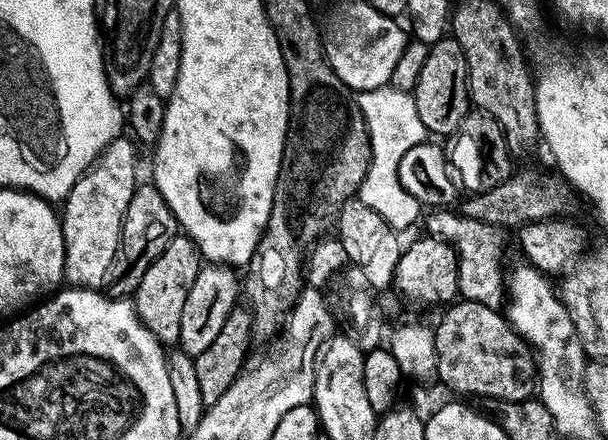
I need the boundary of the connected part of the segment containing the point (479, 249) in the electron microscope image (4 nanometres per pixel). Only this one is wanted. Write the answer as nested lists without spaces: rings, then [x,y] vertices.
[[[436,209],[429,215],[432,216],[428,219],[427,234],[431,238],[450,244],[456,252],[459,294],[475,303],[499,308],[506,299],[506,267],[500,264],[504,259],[504,239],[500,236],[503,235],[501,228],[466,219],[452,209]]]

